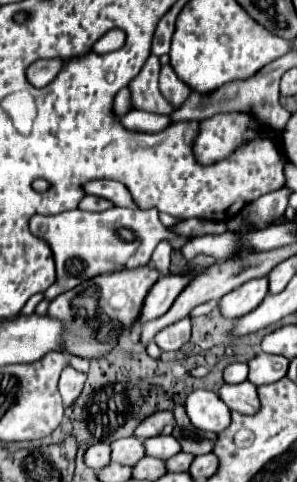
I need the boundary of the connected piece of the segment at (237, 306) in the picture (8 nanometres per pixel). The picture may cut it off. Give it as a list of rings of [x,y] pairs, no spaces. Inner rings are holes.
[[[266,277],[250,279],[244,285],[240,285],[238,289],[230,291],[226,297],[222,297],[220,311],[228,319],[242,317],[254,311],[264,301],[266,295],[268,295],[268,279]]]

